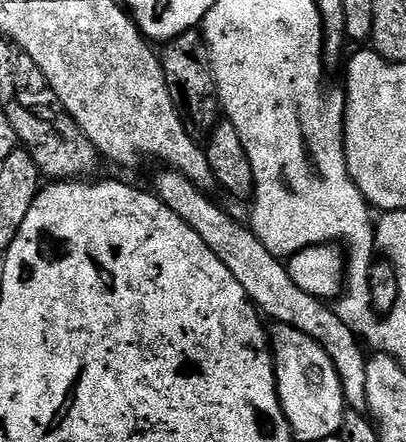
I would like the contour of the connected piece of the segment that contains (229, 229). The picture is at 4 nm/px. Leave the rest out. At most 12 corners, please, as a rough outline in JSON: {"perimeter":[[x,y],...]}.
{"perimeter":[[185,174],[151,190],[199,232],[266,319],[323,347],[346,405],[364,413],[358,337]]}

